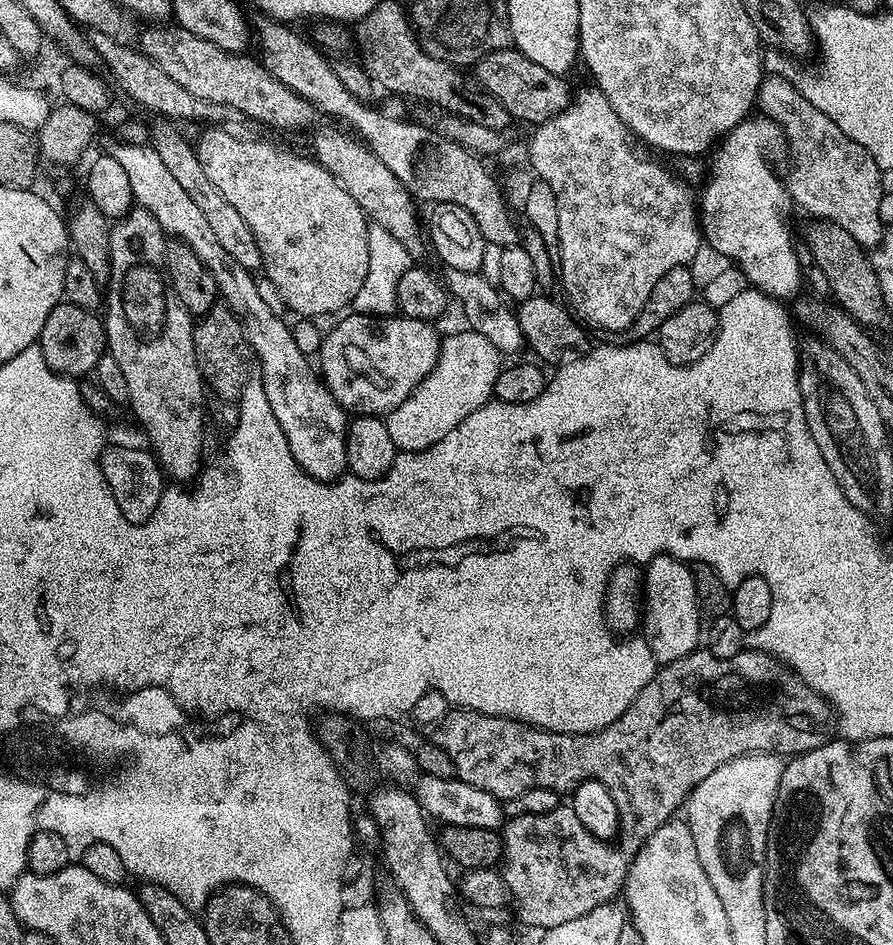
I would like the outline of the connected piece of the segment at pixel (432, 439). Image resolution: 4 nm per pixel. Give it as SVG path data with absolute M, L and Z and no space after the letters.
M463 331L441 339L434 370L430 370L428 377L412 391L406 402L402 402L402 406L387 413L390 438L394 438L399 451L425 452L430 446L442 442L442 438L462 422L462 418L470 418L474 410L493 399L496 379L502 371L502 354L477 332Z

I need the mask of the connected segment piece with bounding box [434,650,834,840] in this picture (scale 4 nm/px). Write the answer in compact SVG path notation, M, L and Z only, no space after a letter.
M697 650L686 654L686 658L678 658L674 662L657 667L648 685L638 694L638 698L634 698L634 702L628 709L614 722L610 722L610 726L606 726L601 732L547 732L545 728L535 728L533 724L524 724L520 720L511 720L505 716L491 716L490 714L475 712L469 708L461 708L449 711L448 715L435 725L434 742L438 746L442 746L442 750L446 750L446 754L450 754L450 758L456 760L457 777L469 783L470 786L478 787L479 790L489 791L494 798L501 802L512 800L518 794L535 788L550 788L556 793L568 794L583 780L600 780L602 786L606 786L610 790L616 803L616 809L620 815L619 831L632 828L632 840L640 840L640 836L645 836L648 840L650 834L654 834L654 830L658 830L666 821L677 815L676 807L679 804L681 807L691 796L692 791L700 785L702 778L714 774L714 770L718 770L718 766L722 766L739 756L749 756L752 752L799 754L821 748L823 744L828 743L830 739L828 727L833 727L833 724L834 709L832 704L808 687L787 664L776 659L770 653L743 650L732 658L718 658L715 652Z

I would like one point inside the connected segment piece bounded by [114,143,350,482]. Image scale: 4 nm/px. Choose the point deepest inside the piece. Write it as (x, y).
(316, 426)

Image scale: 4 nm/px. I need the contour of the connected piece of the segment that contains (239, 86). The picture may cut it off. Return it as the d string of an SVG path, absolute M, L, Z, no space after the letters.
M148 26L140 36L139 51L153 60L162 71L170 74L178 86L210 102L234 106L249 121L269 124L272 128L308 128L318 117L317 108L306 98L294 94L282 82L278 82L269 72L260 67L259 61L248 54L237 54L190 34L175 26Z

